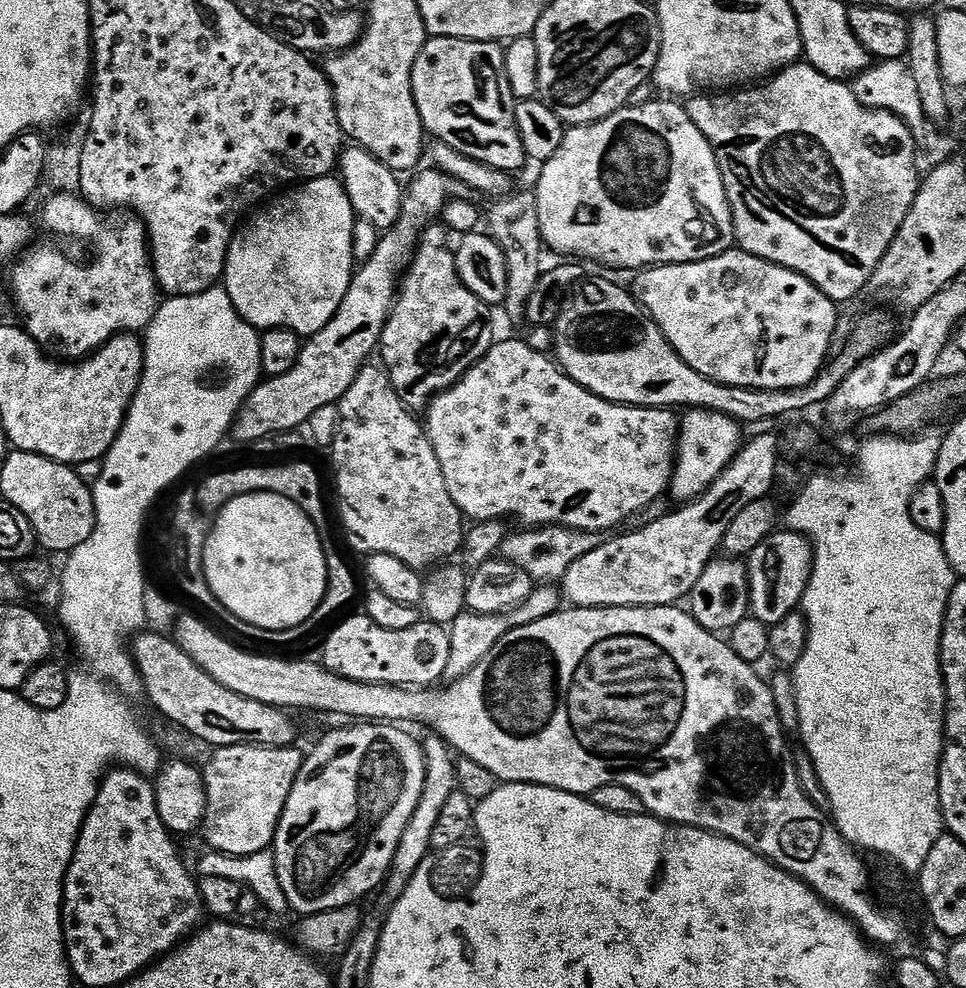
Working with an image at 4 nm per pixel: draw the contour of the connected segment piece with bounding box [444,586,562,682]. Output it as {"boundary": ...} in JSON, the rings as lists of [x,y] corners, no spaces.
{"boundary":[[[552,586],[533,587],[532,593],[526,602],[519,608],[513,608],[511,612],[502,614],[478,614],[477,612],[464,611],[461,616],[454,618],[454,622],[448,628],[450,638],[450,658],[446,661],[444,680],[451,682],[461,680],[466,673],[478,666],[482,658],[494,648],[497,642],[512,628],[526,626],[530,622],[538,622],[538,618],[546,618],[550,614],[560,611],[562,607],[562,596]]]}

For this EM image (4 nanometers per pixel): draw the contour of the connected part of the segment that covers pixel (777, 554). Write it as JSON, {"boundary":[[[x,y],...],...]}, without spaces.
{"boundary":[[[773,530],[747,557],[746,567],[750,614],[758,622],[771,626],[801,607],[812,573],[812,546],[802,534]]]}

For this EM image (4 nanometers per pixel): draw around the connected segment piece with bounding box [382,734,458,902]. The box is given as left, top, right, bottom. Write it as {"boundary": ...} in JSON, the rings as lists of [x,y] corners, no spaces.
{"boundary":[[[435,734],[423,737],[424,761],[426,762],[426,778],[422,782],[422,798],[418,798],[418,806],[414,806],[414,814],[410,814],[410,822],[406,822],[406,830],[402,830],[402,838],[398,842],[398,848],[394,850],[392,866],[382,885],[382,893],[388,902],[394,902],[406,890],[406,886],[414,879],[414,870],[422,866],[422,862],[432,852],[430,837],[434,831],[434,825],[438,822],[442,809],[450,798],[452,792],[457,791],[456,768],[452,765],[454,759],[448,743]]]}

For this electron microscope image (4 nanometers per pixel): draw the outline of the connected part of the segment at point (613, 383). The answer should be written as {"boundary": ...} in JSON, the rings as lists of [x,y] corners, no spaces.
{"boundary":[[[608,284],[601,292],[588,292],[585,296],[576,297],[569,305],[567,303],[556,317],[554,331],[556,333],[553,334],[552,340],[556,343],[555,363],[574,383],[582,385],[595,396],[612,401],[613,404],[669,410],[705,408],[711,412],[726,414],[737,420],[741,426],[748,426],[748,424],[760,424],[763,420],[776,420],[779,416],[788,416],[791,412],[812,408],[815,404],[823,405],[840,385],[834,382],[834,370],[829,370],[827,367],[806,386],[786,390],[739,388],[707,380],[702,374],[698,374],[698,370],[682,362],[674,346],[670,346],[660,327],[654,323],[647,311],[640,307],[640,303],[636,301],[631,291],[627,287],[619,288],[616,284]]]}

